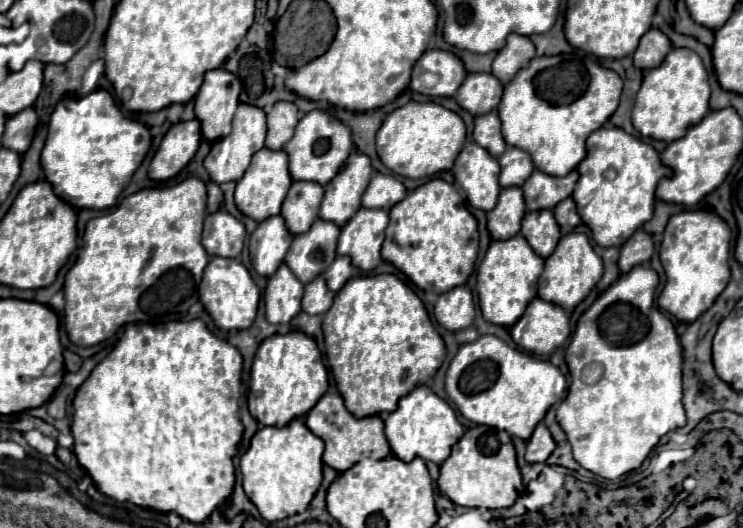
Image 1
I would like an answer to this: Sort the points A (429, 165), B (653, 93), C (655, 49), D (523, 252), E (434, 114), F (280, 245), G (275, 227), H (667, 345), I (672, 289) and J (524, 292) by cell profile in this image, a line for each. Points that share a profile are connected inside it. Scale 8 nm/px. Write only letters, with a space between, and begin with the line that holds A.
A E
B
C
D J
F G
H
I

